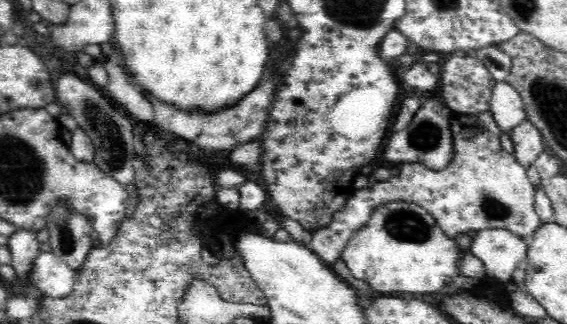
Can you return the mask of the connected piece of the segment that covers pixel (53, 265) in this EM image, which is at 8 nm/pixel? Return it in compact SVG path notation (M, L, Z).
M40 251L28 273L28 285L44 292L48 297L64 298L75 287L76 273L54 252Z

